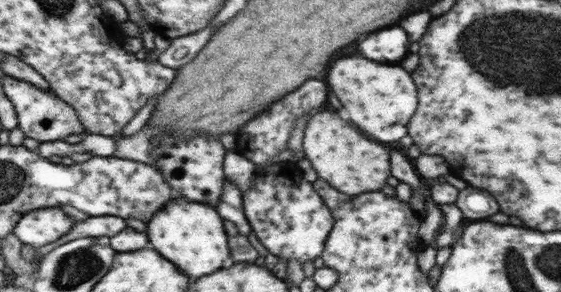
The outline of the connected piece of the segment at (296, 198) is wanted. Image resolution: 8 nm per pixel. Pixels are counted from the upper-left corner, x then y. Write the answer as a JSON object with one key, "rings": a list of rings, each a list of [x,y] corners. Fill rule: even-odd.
{"rings":[[[273,164],[270,168],[259,170],[259,174],[252,179],[250,187],[241,193],[241,196],[242,209],[248,224],[252,227],[251,231],[254,232],[260,245],[264,246],[271,255],[288,261],[294,259],[300,264],[320,258],[327,235],[332,230],[335,220],[323,199],[310,187],[310,183],[300,183],[300,179],[296,179],[296,176],[286,176],[276,164]]]}

